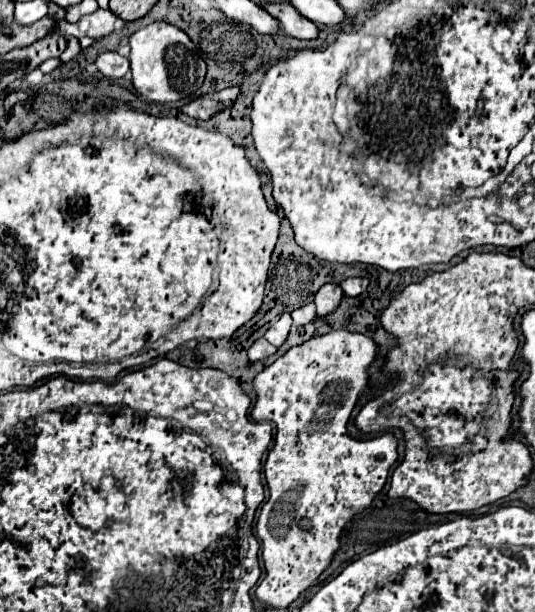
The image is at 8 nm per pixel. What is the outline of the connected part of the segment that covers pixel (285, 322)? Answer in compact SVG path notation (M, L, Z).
M283 314L267 332L265 332L265 338L273 344L273 346L281 346L289 334L289 328L291 328L291 316L289 314Z

